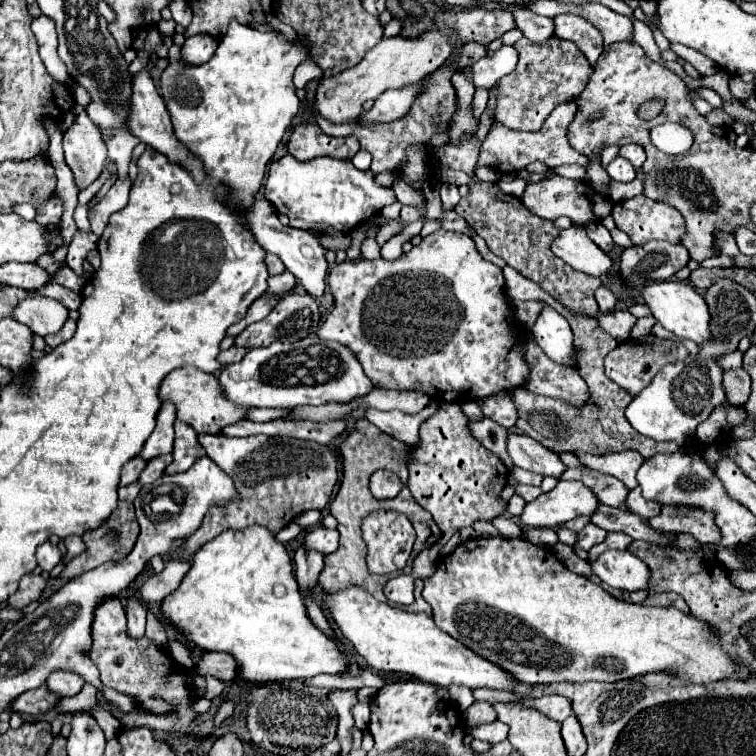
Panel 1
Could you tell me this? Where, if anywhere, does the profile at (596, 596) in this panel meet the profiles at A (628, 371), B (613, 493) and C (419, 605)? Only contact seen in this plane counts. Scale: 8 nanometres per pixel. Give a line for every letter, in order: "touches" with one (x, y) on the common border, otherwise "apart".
A: apart
B: apart
C: touches (428, 605)

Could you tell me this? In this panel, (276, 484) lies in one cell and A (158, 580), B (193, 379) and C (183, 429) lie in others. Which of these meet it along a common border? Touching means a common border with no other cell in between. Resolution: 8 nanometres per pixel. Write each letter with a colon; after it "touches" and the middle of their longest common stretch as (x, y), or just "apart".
A: touches (181, 560)
B: touches (209, 433)
C: touches (201, 445)

